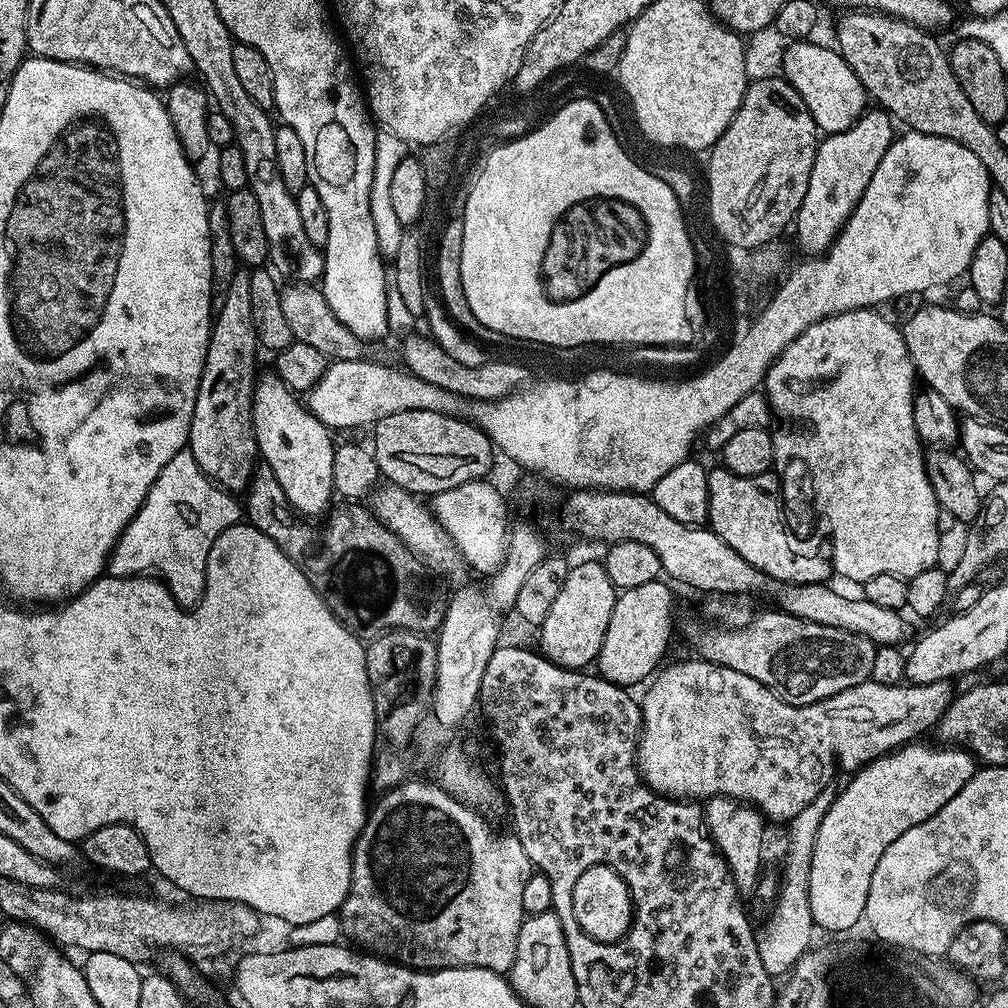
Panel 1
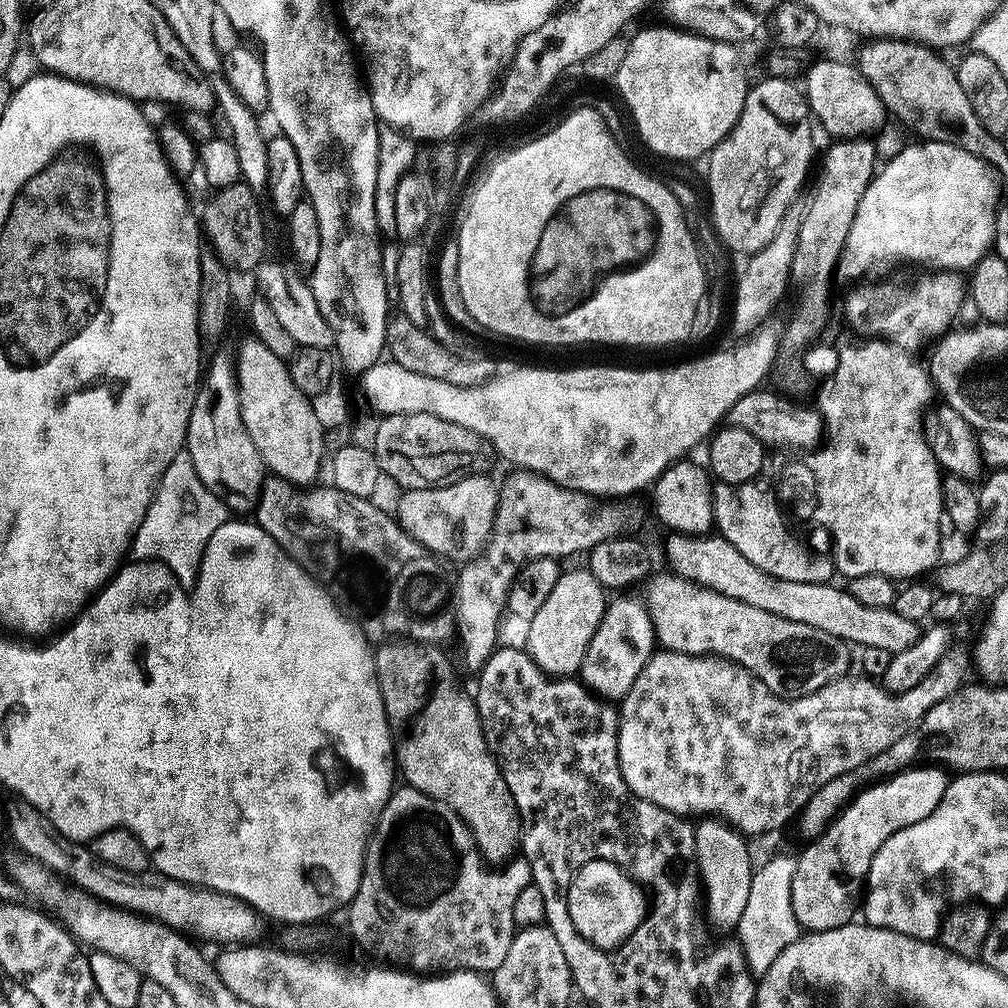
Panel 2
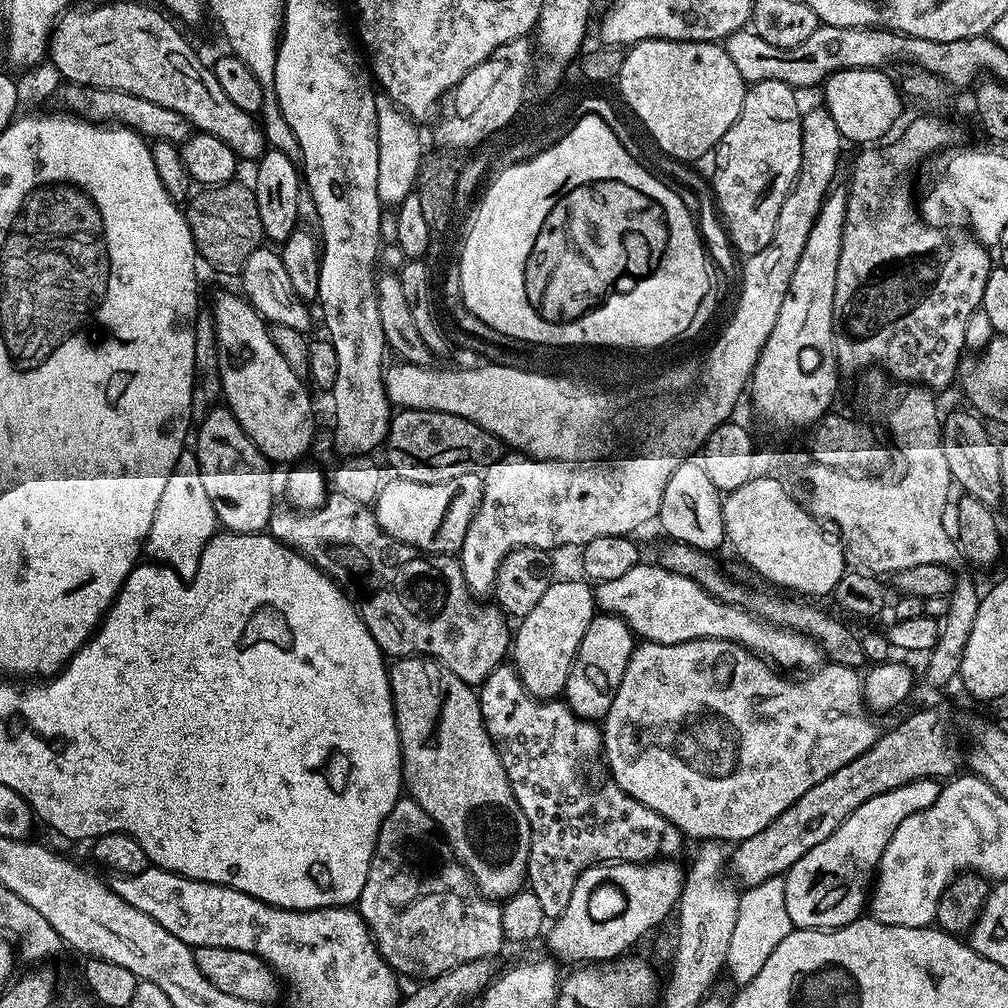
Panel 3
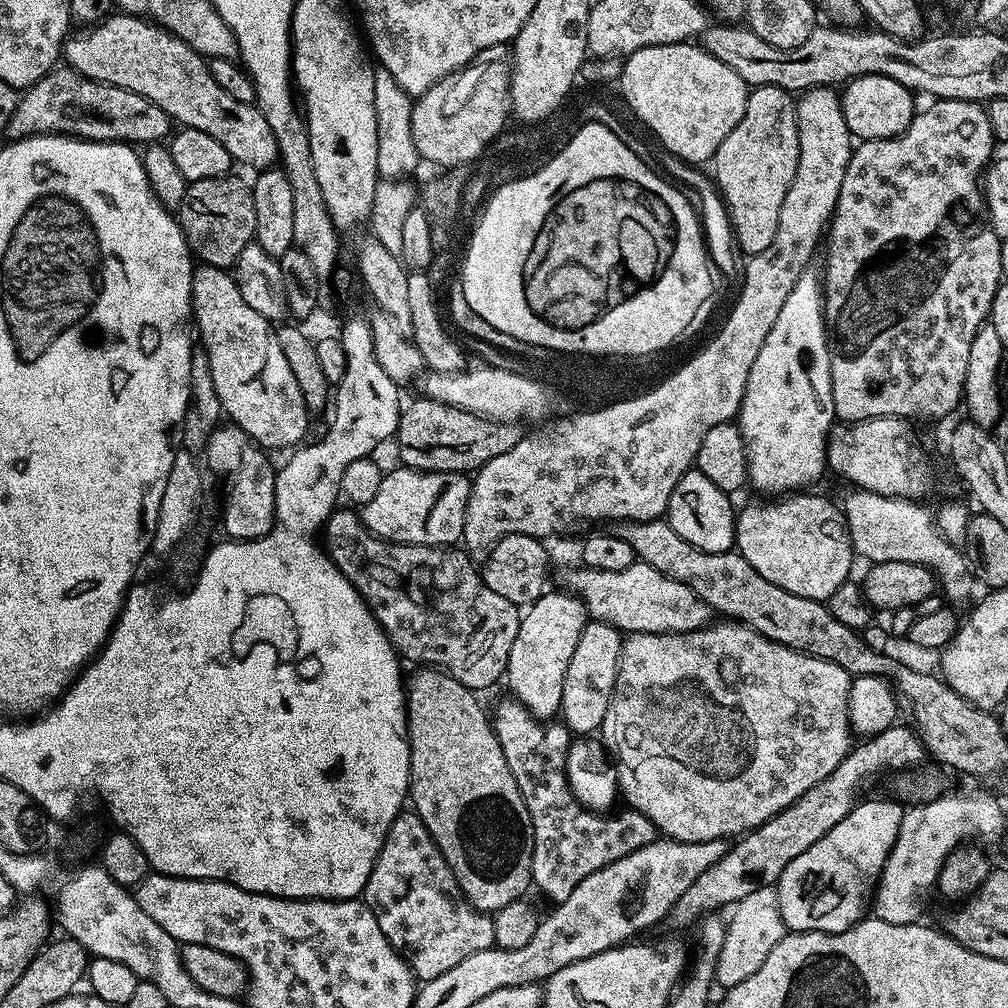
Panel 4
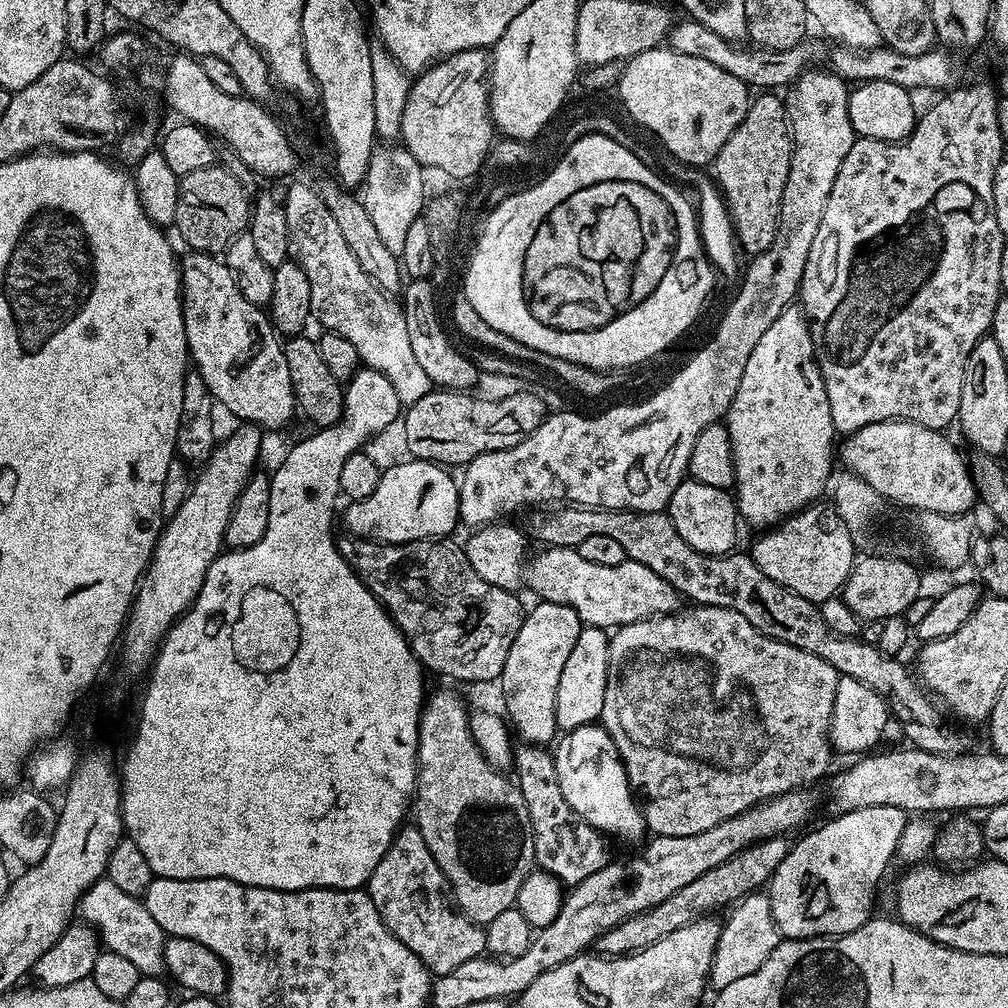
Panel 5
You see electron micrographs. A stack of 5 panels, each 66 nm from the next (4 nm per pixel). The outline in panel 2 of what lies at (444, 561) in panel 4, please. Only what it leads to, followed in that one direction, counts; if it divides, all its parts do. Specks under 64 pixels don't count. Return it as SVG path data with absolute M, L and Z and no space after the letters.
M269 475L264 481L263 488L260 489L260 499L258 507L255 509L254 516L258 521L261 528L268 531L268 535L276 539L277 544L297 562L307 562L306 567L317 580L323 582L325 585L331 586L336 579L340 579L340 584L344 587L344 596L352 603L354 611L360 615L358 624L361 629L366 633L367 639L372 642L380 642L385 638L407 638L409 640L419 640L422 644L430 644L433 646L443 645L443 640L453 639L456 622L451 611L440 612L436 616L436 563L437 557L429 553L428 549L423 548L417 540L412 539L395 519L390 518L379 508L375 503L377 502L372 498L358 498L354 494L346 494L346 490L338 490L335 486L327 486L328 488L320 488L317 492L314 490L300 491L293 485L285 480L281 480L275 475Z

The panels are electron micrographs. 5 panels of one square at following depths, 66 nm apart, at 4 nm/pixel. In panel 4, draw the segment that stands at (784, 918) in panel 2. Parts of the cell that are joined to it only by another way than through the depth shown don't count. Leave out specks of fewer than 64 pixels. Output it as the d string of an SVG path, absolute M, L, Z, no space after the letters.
M775 887L754 890L754 894L746 894L737 904L731 905L730 913L732 917L727 917L724 926L724 937L722 938L722 948L718 950L716 959L716 979L717 985L721 984L721 989L727 990L738 986L738 982L746 982L762 962L766 962L766 954L782 942L786 935L784 919L778 906L778 894Z

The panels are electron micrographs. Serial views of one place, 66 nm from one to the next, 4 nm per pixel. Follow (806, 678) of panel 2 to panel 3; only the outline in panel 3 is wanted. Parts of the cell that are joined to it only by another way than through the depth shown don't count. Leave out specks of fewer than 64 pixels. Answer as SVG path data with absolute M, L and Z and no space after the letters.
M652 562L652 564L638 563L634 566L634 570L622 574L622 578L614 578L611 582L596 584L594 595L597 609L601 613L620 617L628 623L628 627L641 641L650 644L677 644L691 640L729 640L747 648L749 652L753 652L762 660L767 660L769 664L780 670L788 670L784 668L815 670L822 664L820 647L809 636L803 636L773 624L765 624L764 621L747 612L745 608L714 598L706 589L698 586L698 582L694 582L682 574L674 574L670 570L660 567L656 562Z

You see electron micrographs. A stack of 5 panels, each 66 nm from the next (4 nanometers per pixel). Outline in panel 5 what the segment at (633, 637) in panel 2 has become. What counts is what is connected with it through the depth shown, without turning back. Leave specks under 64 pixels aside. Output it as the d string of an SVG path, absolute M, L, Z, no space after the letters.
M581 627L574 650L562 666L562 678L558 682L558 694L554 698L556 727L561 733L574 732L587 724L595 724L602 714L602 702L606 702L606 678L610 666L610 636L605 629Z

